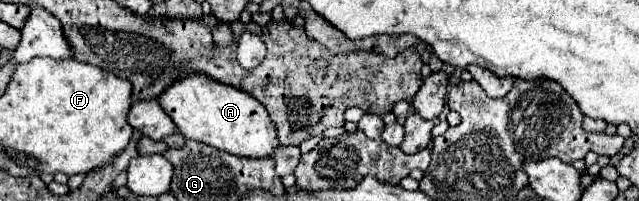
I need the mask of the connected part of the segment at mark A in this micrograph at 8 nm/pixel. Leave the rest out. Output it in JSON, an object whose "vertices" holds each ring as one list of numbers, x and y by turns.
{"vertices":[[191,72,185,78,179,78,169,86,169,90,161,92,157,102,185,138,215,146,223,152,247,158,265,158,273,156,273,150,279,146,277,130,259,100,235,86,217,82,203,72]]}

